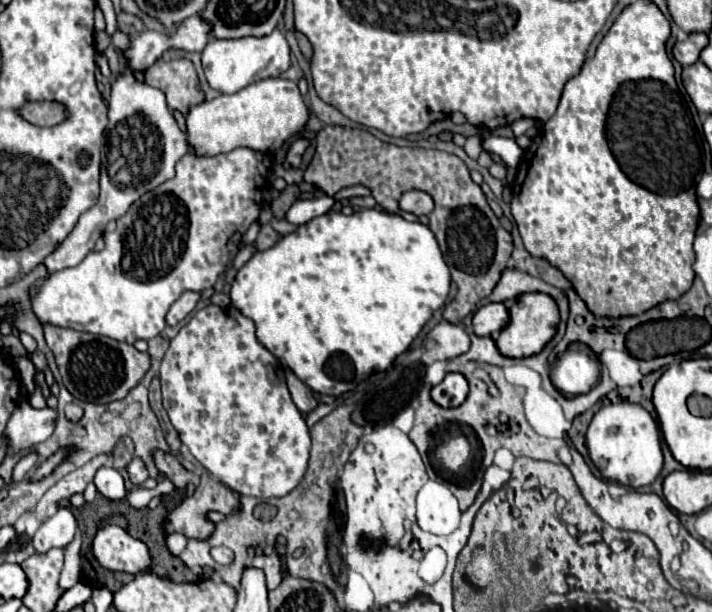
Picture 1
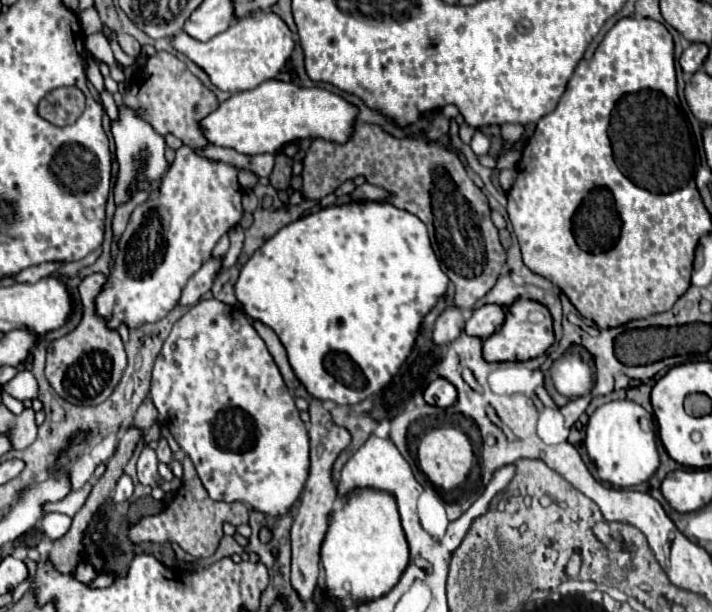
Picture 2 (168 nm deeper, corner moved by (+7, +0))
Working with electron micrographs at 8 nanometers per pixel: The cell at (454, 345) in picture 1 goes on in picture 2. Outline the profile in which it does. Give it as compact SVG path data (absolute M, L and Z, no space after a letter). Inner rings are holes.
M450 306L450 308L446 308L440 316L438 316L438 320L436 320L436 324L434 324L434 330L432 330L432 342L436 344L436 346L444 346L444 344L450 344L450 342L454 342L458 336L460 336L460 332L462 332L462 320L460 320L460 308L454 308L454 306Z

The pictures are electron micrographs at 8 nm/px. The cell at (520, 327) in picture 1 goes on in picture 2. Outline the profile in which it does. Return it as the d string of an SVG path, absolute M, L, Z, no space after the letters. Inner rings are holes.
M518 298L508 310L506 320L498 332L494 332L484 342L484 358L488 362L506 362L506 360L530 360L544 354L554 342L552 316L548 308L532 298Z

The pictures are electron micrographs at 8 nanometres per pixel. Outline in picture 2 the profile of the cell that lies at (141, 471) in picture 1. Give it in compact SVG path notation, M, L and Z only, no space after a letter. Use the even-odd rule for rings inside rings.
M122 474L120 480L118 480L118 486L116 486L116 492L114 492L114 502L124 502L132 496L134 492L134 484L132 484L132 478L128 474Z

